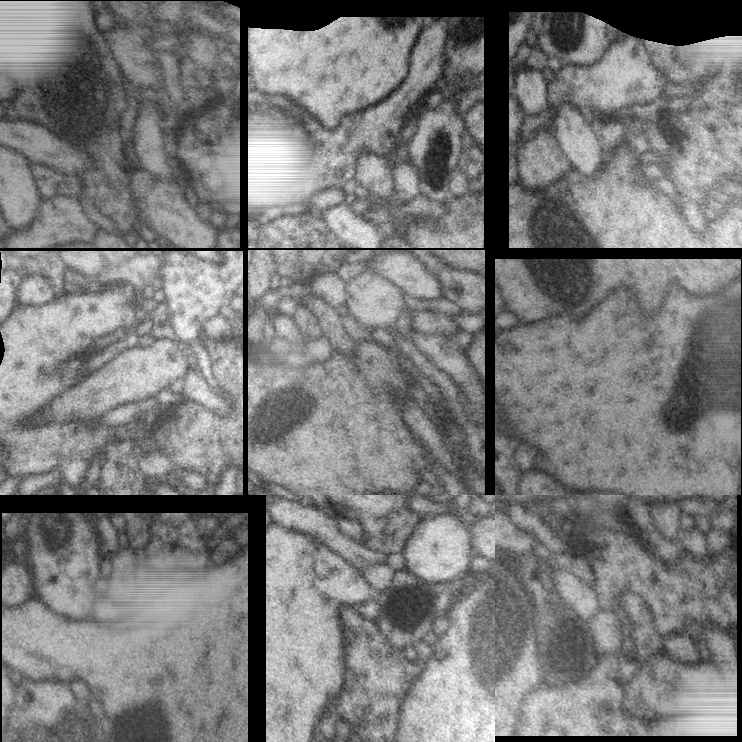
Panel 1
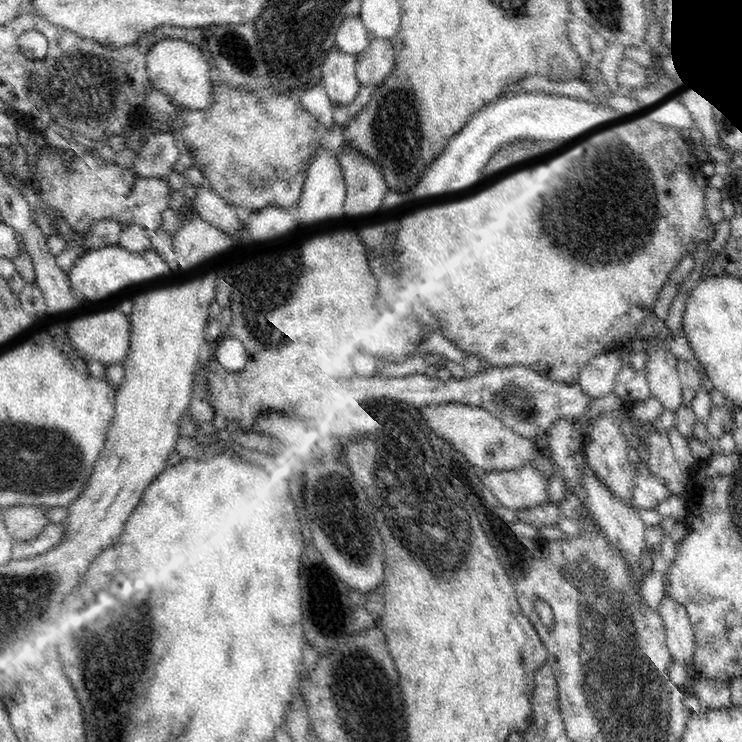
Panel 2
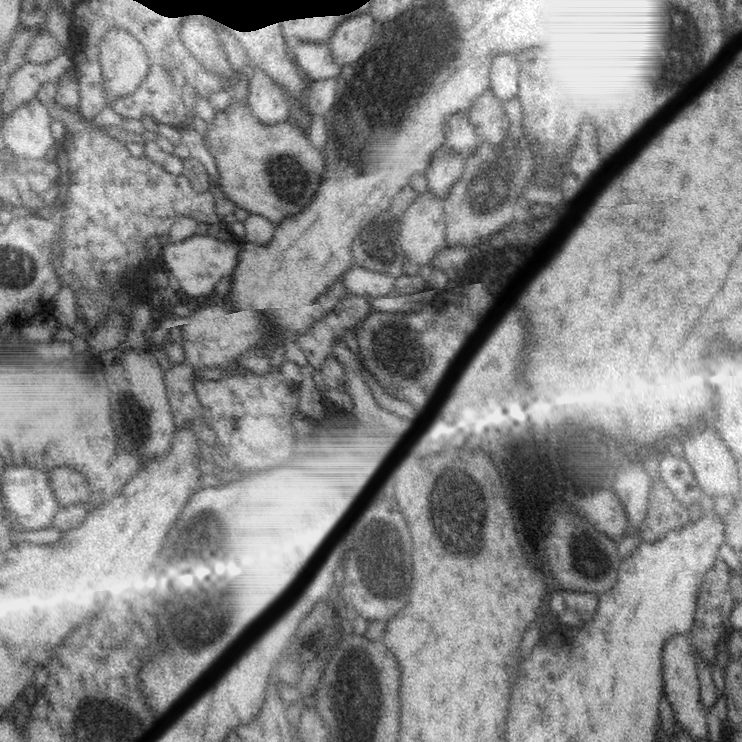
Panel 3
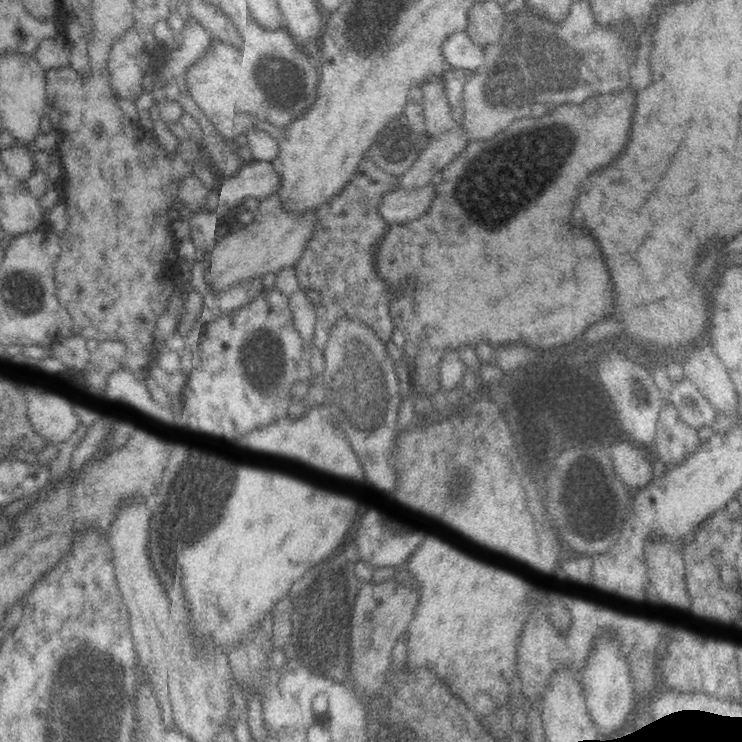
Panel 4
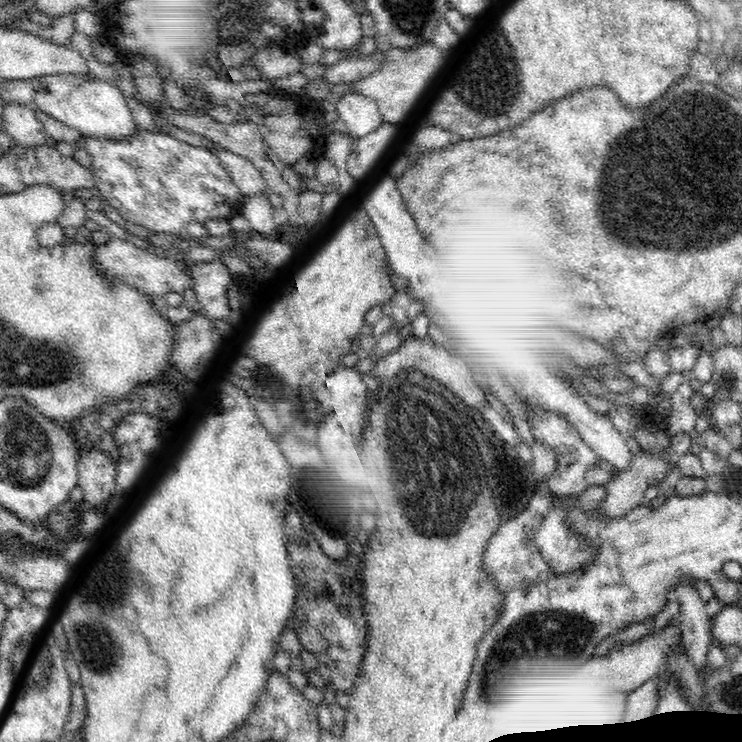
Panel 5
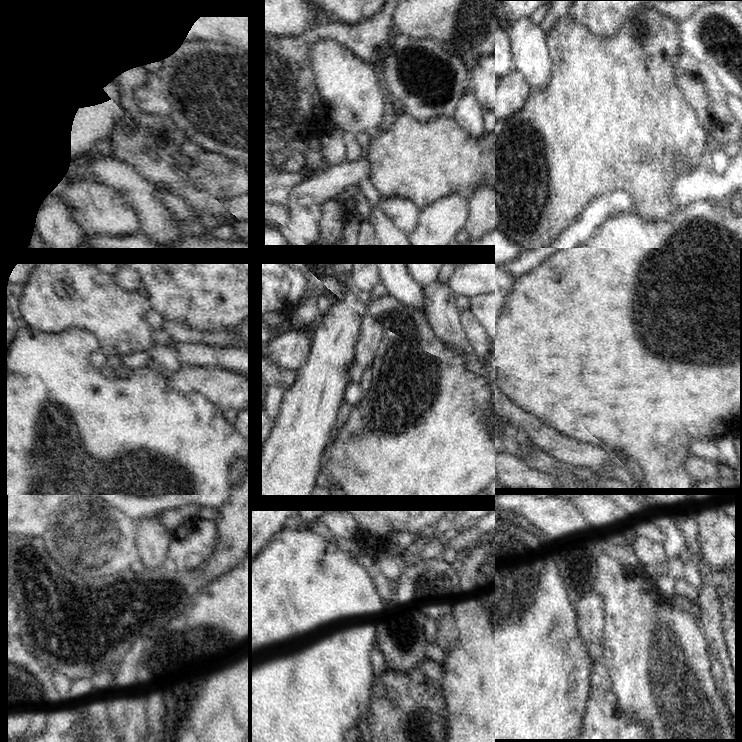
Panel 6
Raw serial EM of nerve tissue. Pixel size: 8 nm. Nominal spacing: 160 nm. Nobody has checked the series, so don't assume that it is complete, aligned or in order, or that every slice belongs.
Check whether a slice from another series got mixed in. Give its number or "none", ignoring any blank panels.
none

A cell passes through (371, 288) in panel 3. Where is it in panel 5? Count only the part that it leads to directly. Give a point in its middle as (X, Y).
(363, 118)

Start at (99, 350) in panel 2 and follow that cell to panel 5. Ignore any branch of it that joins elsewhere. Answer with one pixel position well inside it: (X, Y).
(127, 260)

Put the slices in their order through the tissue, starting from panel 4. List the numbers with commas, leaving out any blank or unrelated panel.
4, 3, 2, 6, 5, 1

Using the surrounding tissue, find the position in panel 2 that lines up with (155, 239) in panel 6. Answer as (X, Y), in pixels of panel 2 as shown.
(25, 237)

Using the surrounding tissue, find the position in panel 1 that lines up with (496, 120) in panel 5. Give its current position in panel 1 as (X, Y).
(577, 297)

